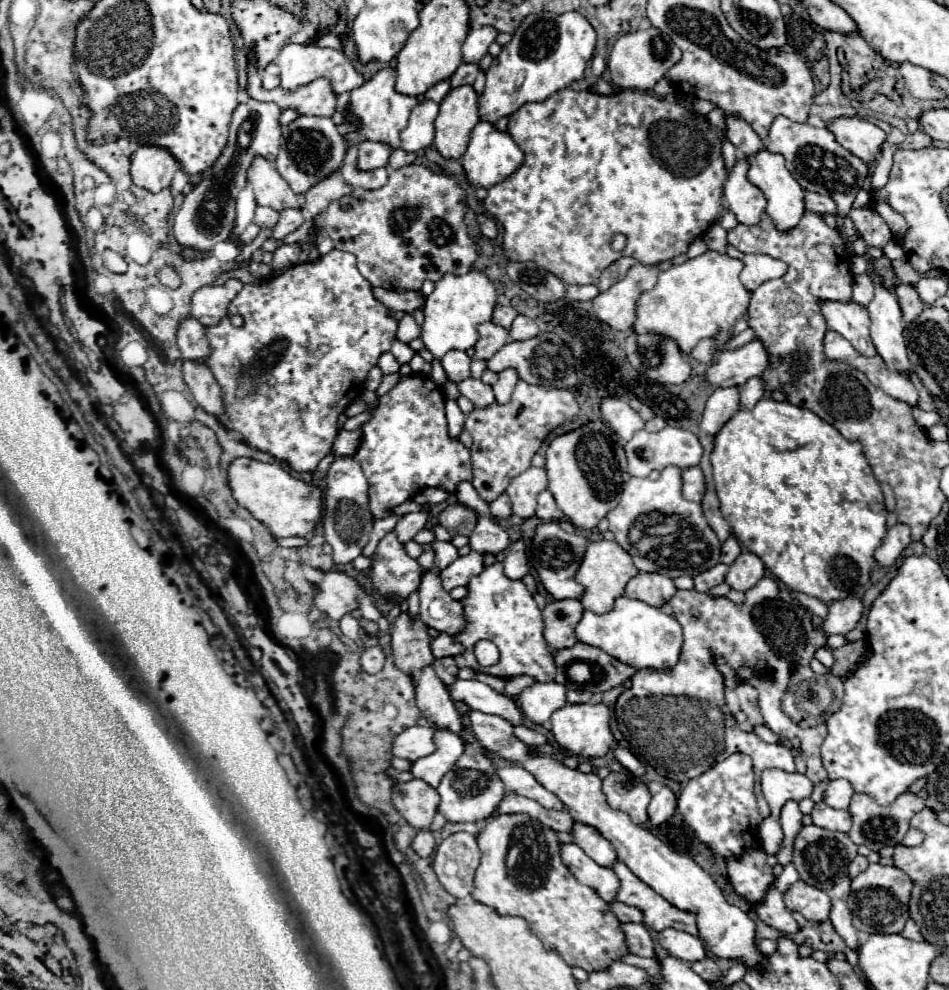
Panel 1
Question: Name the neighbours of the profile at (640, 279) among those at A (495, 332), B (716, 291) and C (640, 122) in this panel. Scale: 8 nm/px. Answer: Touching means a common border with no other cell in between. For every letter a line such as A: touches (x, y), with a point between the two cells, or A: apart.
A: apart
B: touches (638, 298)
C: touches (647, 266)

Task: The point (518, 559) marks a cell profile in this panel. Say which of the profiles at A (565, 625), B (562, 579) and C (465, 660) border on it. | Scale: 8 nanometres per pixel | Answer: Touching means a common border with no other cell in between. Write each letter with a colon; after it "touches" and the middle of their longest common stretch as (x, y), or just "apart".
A: apart
B: touches (528, 558)
C: touches (506, 575)

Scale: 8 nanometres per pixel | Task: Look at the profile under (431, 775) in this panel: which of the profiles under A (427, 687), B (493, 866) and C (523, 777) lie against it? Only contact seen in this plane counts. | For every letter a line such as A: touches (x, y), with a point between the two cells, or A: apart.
A: touches (448, 730)
B: apart
C: apart

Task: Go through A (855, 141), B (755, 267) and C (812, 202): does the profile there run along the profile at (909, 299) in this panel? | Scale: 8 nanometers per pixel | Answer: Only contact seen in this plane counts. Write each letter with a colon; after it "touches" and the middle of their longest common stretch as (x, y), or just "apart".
A: apart
B: apart
C: apart

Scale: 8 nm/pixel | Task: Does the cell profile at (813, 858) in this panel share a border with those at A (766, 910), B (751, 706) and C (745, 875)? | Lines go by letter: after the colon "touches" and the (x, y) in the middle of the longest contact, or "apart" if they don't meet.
A: apart
B: apart
C: apart

